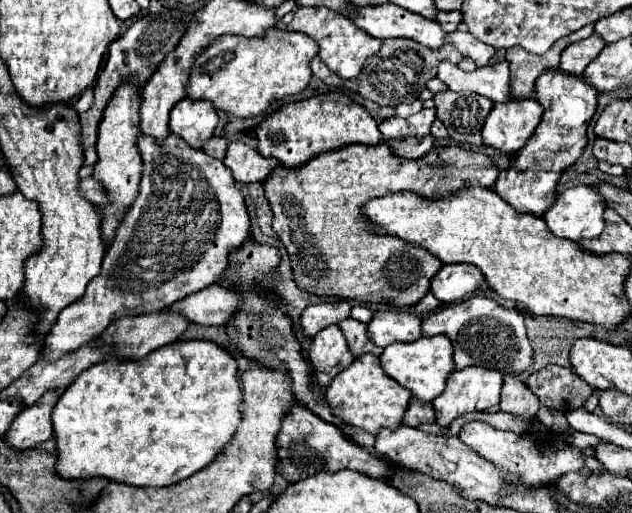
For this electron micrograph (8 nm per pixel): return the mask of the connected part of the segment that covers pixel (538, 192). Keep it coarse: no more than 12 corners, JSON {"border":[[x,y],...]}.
{"border":[[546,70],[544,116],[494,190],[542,216],[586,148],[598,92]]}

